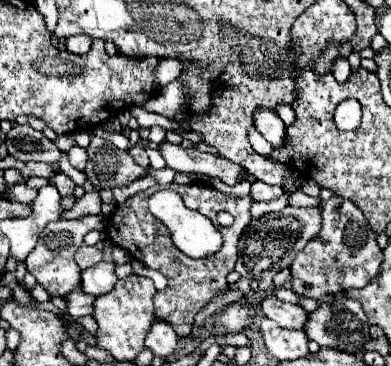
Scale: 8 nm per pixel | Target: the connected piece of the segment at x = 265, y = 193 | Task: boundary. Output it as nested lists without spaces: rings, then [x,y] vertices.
[[[262,181],[252,183],[254,201],[272,201],[272,199],[278,199],[282,193],[284,193],[284,189],[276,189],[274,185],[270,187],[270,185],[264,185]]]

